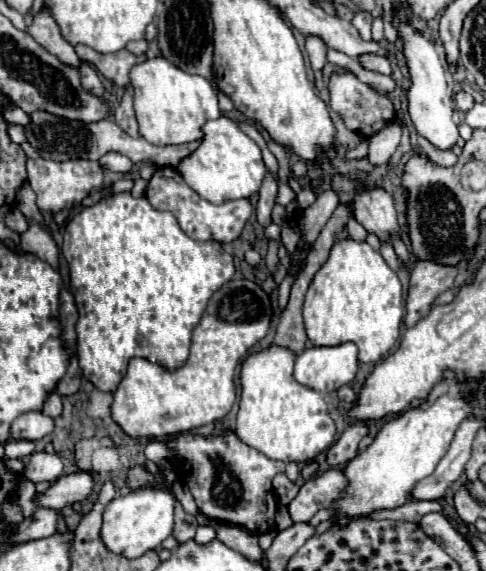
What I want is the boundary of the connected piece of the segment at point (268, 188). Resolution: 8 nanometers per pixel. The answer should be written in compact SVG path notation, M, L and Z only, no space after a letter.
M268 170L268 176L264 176L264 184L260 186L260 198L258 198L258 206L256 206L258 222L262 226L268 226L272 222L270 214L276 204L276 194L278 194L278 182L276 182L274 174Z

